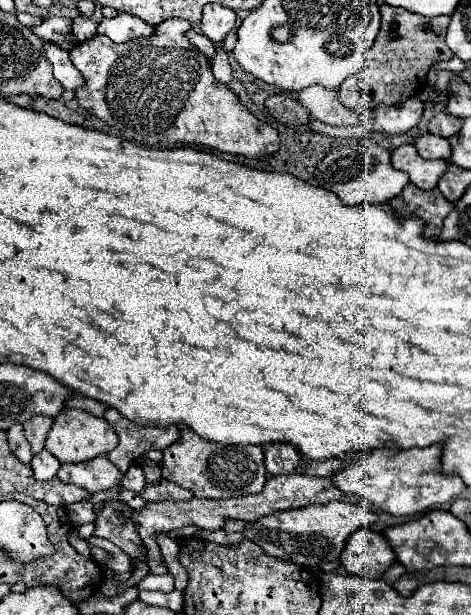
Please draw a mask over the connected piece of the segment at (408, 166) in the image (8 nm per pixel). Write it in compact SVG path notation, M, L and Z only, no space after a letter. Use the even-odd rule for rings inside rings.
M402 145L392 151L392 167L404 171L418 189L434 189L446 173L446 161L424 161L414 145Z

